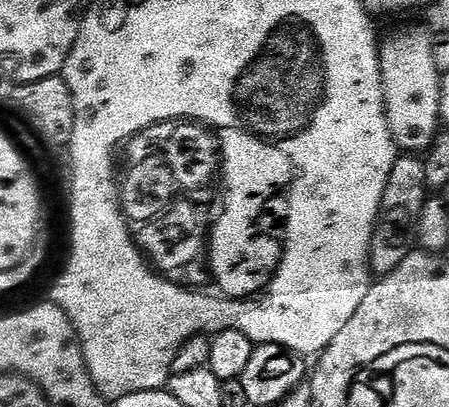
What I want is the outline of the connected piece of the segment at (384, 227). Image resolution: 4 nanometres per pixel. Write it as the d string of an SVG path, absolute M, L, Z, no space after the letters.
M398 155L392 163L392 175L388 175L388 187L384 187L384 199L380 199L380 211L374 224L370 244L370 272L385 275L396 271L409 253L415 252L418 240L418 224L428 196L424 179L424 160L418 155Z

